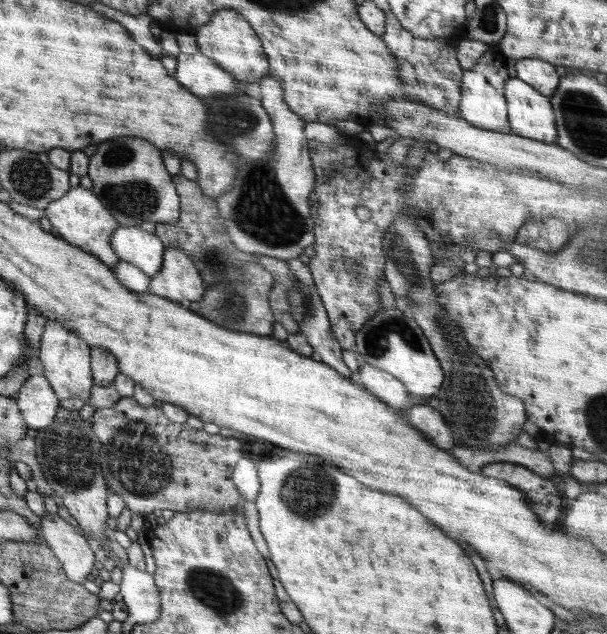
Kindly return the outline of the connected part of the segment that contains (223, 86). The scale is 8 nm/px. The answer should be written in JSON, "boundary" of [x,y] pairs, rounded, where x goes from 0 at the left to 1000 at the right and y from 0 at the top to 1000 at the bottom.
{"boundary":[[[328,80],[320,87],[295,82],[290,95],[288,123],[318,150],[351,153],[353,150],[389,150],[400,144],[397,126],[377,114],[367,112],[364,106]]]}

